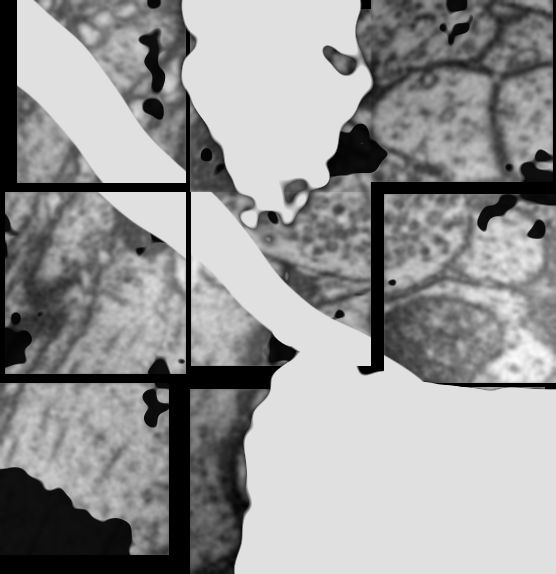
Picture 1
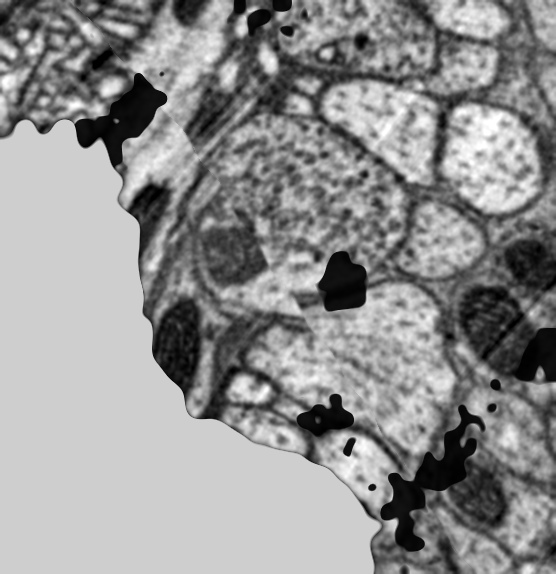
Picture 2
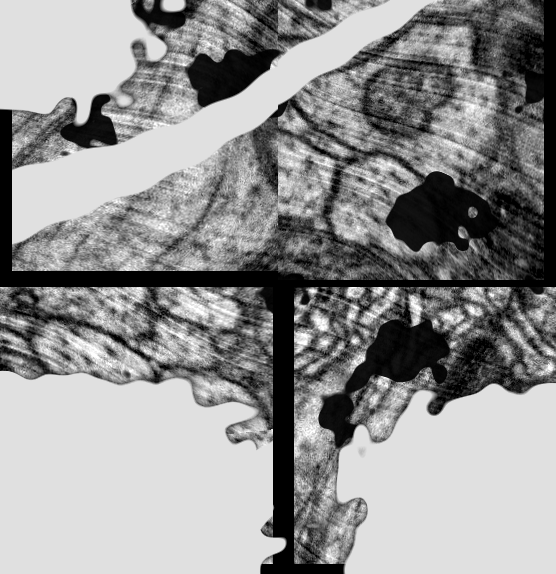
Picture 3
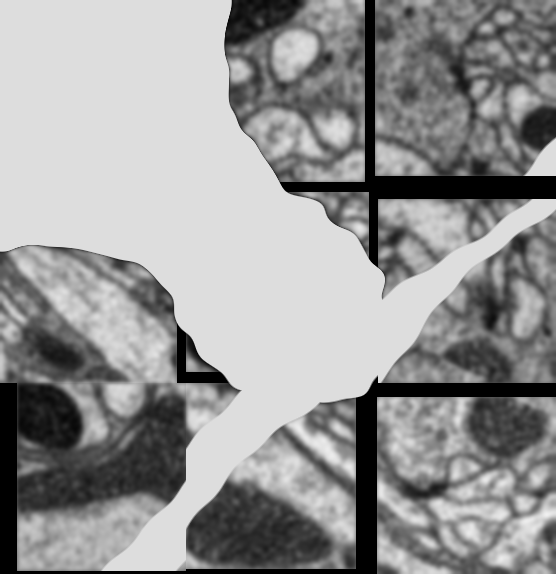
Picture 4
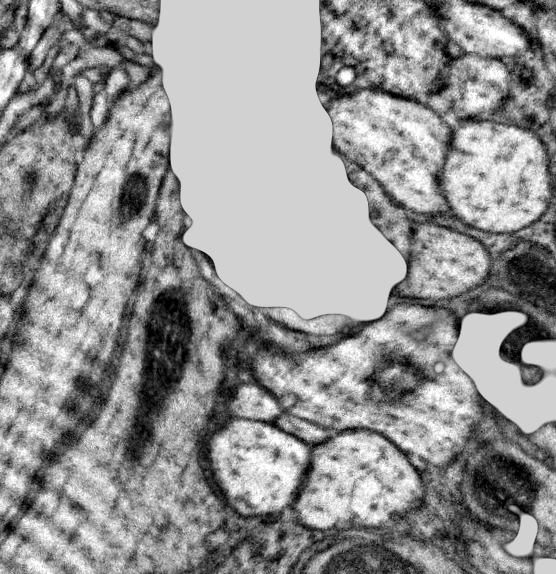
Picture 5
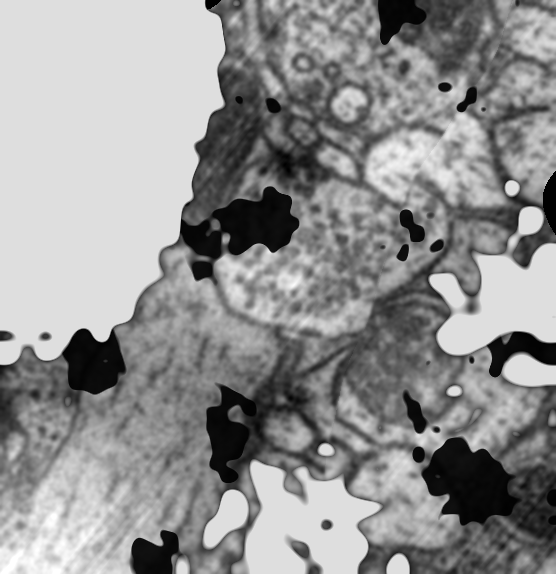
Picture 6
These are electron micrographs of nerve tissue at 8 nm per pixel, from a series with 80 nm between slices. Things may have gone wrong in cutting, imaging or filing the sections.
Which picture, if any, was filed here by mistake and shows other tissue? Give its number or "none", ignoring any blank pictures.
4

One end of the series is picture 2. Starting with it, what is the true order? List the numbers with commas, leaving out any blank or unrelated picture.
2, 5, 3, 1, 6

